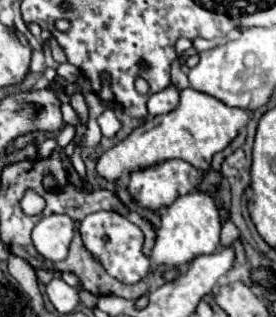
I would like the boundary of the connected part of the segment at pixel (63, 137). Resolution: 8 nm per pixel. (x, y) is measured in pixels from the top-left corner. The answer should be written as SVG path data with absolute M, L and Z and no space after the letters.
M66 124L66 126L64 126L64 130L60 130L60 132L56 134L56 142L58 142L56 150L62 150L62 148L66 148L66 146L70 144L72 136L74 136L74 128L72 128L70 124Z

